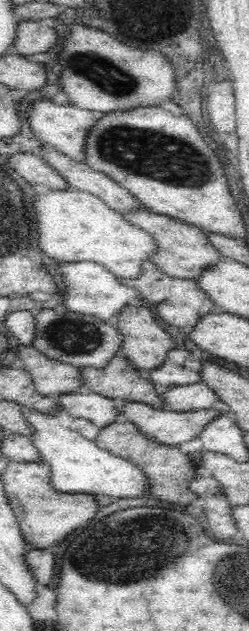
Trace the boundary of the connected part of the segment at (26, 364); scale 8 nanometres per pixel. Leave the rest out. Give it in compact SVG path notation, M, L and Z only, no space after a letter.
M29 345L17 346L18 364L31 374L31 382L43 396L83 391L81 367L59 362Z

